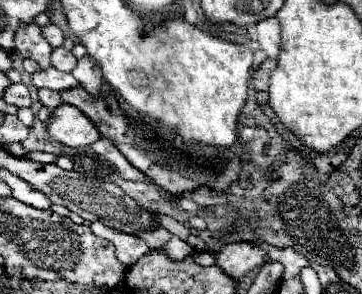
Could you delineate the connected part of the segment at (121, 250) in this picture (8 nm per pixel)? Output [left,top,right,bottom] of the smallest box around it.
[93,222,151,266]

